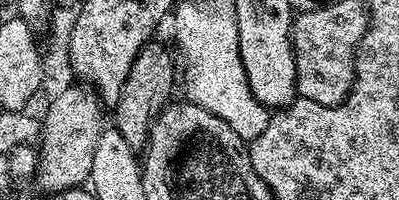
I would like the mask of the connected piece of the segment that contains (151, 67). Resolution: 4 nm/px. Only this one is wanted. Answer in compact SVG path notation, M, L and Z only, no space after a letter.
M153 39L142 47L142 51L138 51L138 55L134 59L134 67L130 67L130 75L126 75L126 83L122 87L118 103L114 106L114 113L116 113L115 129L122 135L122 139L126 139L126 143L130 143L130 147L137 151L148 148L148 136L152 130L153 121L174 97L172 88L176 85L176 65L172 62L171 51L166 46L159 45L158 41Z

